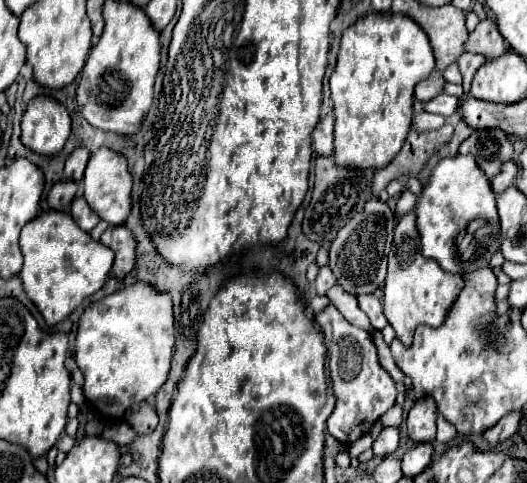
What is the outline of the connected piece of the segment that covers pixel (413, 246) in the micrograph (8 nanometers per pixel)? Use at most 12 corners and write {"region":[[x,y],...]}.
{"region":[[416,212],[394,230],[384,316],[410,344],[440,326],[462,276],[422,256]]}

